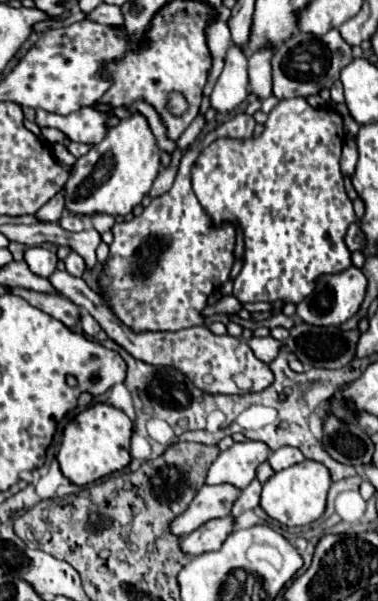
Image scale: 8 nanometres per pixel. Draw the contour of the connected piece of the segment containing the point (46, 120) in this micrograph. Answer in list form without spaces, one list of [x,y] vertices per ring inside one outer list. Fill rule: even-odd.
[[[91,106],[91,108],[81,108],[79,112],[73,112],[69,116],[59,116],[59,114],[51,114],[51,112],[45,112],[45,110],[37,110],[35,122],[39,126],[59,128],[73,142],[97,144],[97,142],[103,140],[105,132],[107,132],[105,120],[107,120],[107,116],[97,112]]]

